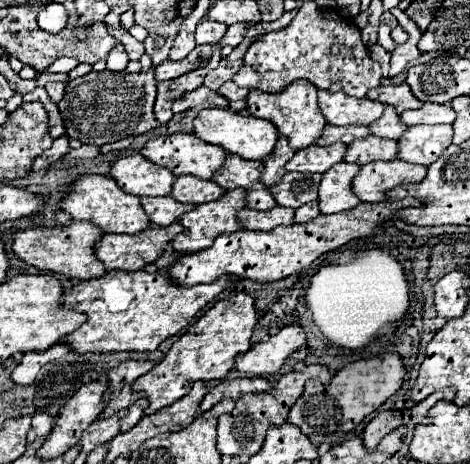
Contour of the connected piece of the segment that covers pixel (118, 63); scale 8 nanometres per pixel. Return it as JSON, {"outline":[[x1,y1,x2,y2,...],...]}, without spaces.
{"outline":[[116,44,108,54,108,68,110,70,124,70,128,66,128,62,130,60,128,60,126,50,122,48,122,44]]}

